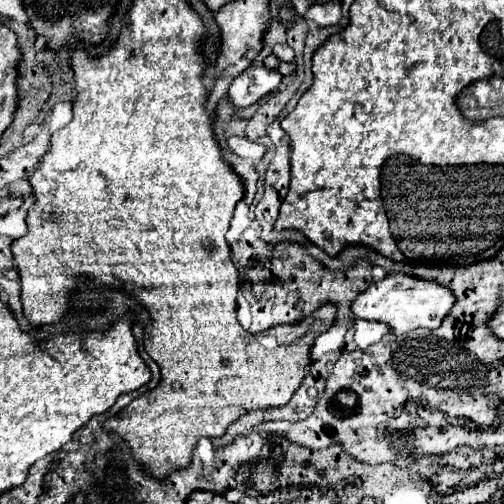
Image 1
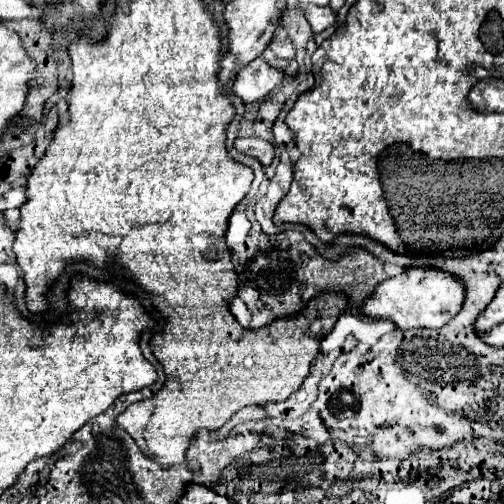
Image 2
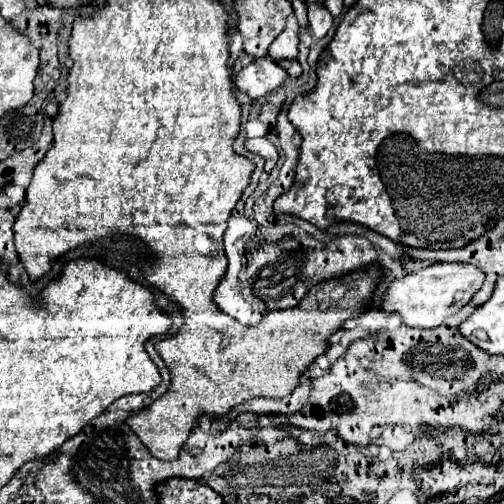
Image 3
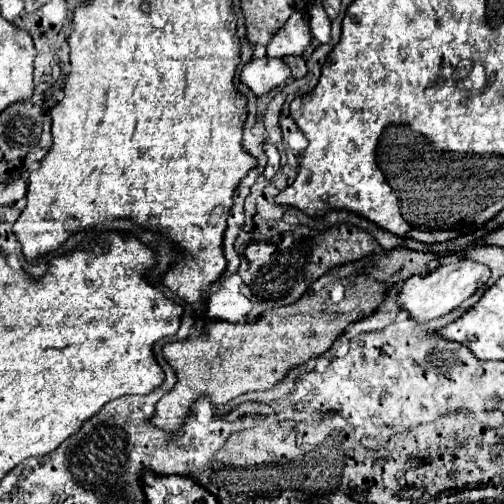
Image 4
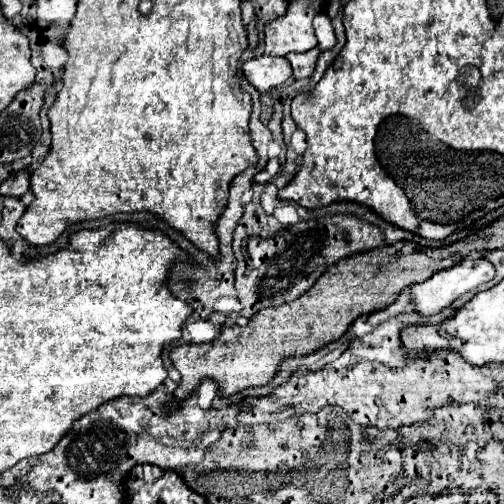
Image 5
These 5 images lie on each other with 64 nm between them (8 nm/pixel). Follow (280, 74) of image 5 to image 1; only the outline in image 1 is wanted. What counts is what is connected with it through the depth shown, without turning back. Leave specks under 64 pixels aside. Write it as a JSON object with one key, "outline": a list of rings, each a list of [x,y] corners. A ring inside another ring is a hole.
{"outline":[[[250,66],[232,80],[228,100],[234,108],[246,108],[276,90],[280,80],[282,76],[276,70],[268,70],[266,66]]]}

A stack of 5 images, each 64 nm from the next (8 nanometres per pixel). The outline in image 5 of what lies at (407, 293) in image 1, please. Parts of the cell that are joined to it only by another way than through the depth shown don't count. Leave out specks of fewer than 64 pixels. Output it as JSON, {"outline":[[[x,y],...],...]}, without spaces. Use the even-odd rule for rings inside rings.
{"outline":[[[468,258],[462,260],[450,268],[444,268],[440,272],[436,272],[432,278],[428,278],[422,284],[412,284],[410,286],[410,296],[412,296],[412,304],[416,308],[416,312],[420,316],[434,316],[438,312],[442,312],[444,308],[448,308],[454,300],[458,300],[462,294],[470,292],[472,288],[486,284],[494,278],[494,268],[492,264],[488,264],[484,258]]]}

